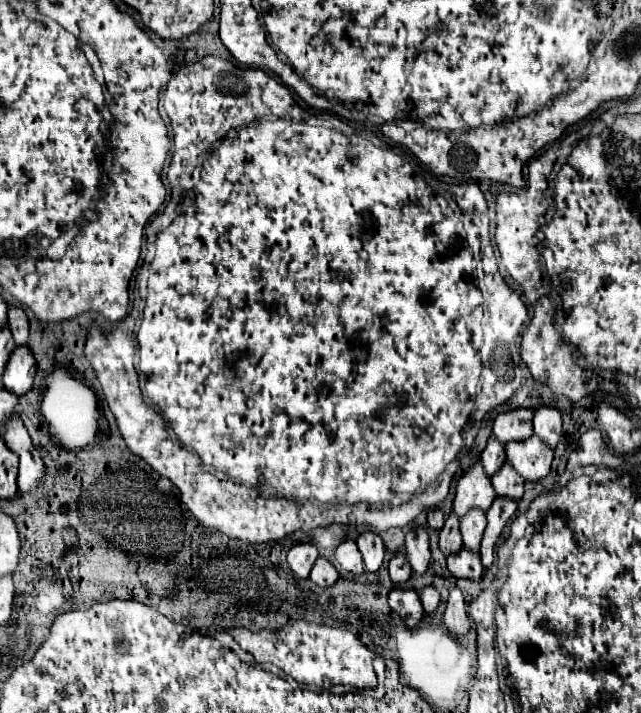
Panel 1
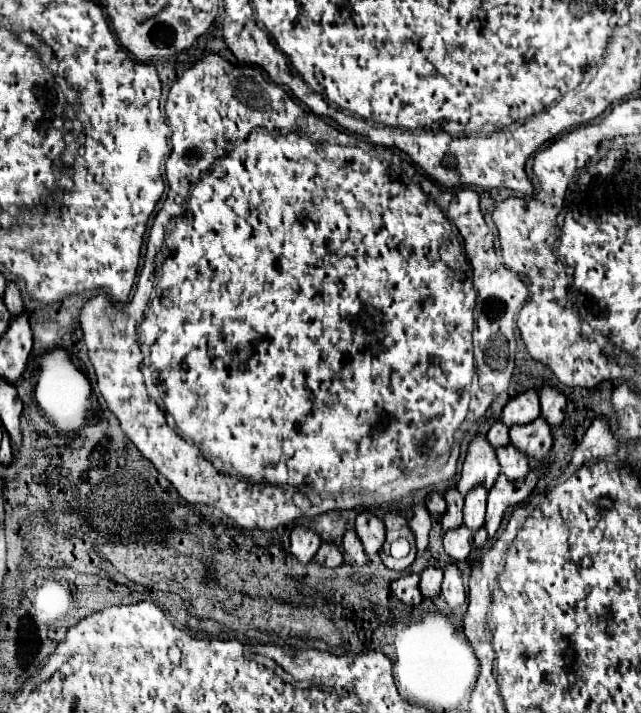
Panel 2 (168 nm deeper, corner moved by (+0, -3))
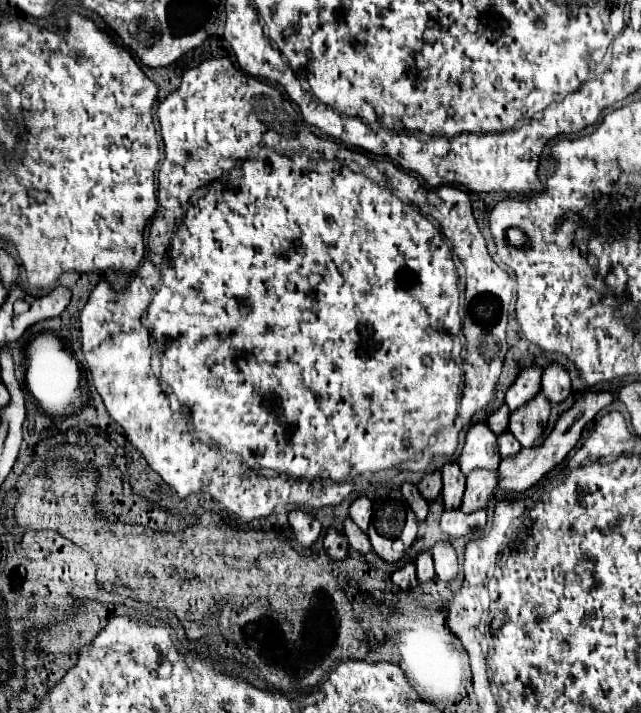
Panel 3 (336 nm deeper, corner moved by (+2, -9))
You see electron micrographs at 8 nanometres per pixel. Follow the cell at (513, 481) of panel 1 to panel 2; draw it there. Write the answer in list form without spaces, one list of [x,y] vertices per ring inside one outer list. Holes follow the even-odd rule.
[[[511,444],[497,450],[497,460],[501,464],[501,474],[505,474],[509,480],[521,480],[529,474],[529,462],[527,456],[515,450]]]

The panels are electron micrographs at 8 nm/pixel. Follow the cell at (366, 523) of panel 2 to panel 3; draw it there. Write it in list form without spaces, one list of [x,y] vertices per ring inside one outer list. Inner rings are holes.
[[[359,496],[359,498],[351,504],[349,512],[351,512],[353,522],[355,522],[361,530],[367,530],[369,520],[371,520],[371,514],[373,514],[373,504],[371,504],[371,500],[369,500],[367,496]]]

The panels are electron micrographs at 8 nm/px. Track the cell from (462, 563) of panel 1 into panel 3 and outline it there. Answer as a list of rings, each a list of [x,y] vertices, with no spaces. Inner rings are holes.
[[[443,510],[441,516],[441,530],[447,532],[449,538],[459,538],[465,536],[469,530],[473,530],[475,518],[471,514],[465,514],[461,510]]]

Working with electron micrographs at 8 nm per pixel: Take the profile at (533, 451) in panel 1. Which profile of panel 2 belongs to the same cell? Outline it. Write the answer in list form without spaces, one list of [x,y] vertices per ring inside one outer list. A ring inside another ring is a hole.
[[[537,418],[527,426],[513,426],[509,430],[509,436],[511,436],[511,444],[517,450],[521,450],[521,454],[527,454],[527,458],[533,458],[537,462],[545,460],[553,446],[551,428],[543,418]]]

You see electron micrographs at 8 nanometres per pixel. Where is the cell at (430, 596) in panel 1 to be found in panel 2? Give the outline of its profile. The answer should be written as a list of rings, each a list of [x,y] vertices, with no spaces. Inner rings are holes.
[[[425,568],[421,574],[421,594],[425,598],[437,598],[441,596],[441,580],[443,572],[437,568]]]

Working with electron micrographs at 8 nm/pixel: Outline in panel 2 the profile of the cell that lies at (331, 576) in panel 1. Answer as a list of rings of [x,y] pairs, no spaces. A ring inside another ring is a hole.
[[[325,542],[325,544],[321,544],[321,548],[315,554],[315,562],[325,566],[325,568],[339,568],[345,562],[345,558],[335,544]]]

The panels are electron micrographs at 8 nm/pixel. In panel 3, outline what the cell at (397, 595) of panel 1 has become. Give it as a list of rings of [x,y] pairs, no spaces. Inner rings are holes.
[[[407,562],[405,566],[397,568],[397,570],[393,572],[393,582],[395,582],[399,588],[413,588],[413,586],[417,586],[415,564],[413,564],[413,562]]]

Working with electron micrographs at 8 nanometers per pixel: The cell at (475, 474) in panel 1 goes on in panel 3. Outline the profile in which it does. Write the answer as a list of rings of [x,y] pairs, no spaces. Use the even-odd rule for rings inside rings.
[[[479,422],[469,428],[463,452],[459,456],[459,466],[465,476],[475,468],[485,468],[485,470],[499,468],[501,456],[495,440],[497,436],[487,428],[487,422]]]

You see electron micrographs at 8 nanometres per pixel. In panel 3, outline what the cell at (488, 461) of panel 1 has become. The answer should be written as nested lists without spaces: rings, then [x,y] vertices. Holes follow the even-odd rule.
[[[501,404],[489,418],[487,418],[487,424],[489,428],[495,432],[495,434],[501,434],[507,430],[507,422],[509,422],[509,408],[507,404]]]

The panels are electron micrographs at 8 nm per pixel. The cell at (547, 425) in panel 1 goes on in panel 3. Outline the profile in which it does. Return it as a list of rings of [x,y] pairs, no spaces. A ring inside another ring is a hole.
[[[549,364],[543,372],[543,384],[541,390],[545,392],[545,396],[551,402],[561,402],[569,396],[571,392],[571,380],[569,380],[569,372],[559,366],[559,364]]]

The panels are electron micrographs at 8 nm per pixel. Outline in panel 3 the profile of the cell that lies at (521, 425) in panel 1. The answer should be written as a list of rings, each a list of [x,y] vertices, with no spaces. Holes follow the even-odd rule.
[[[529,366],[519,372],[517,380],[513,382],[513,386],[505,394],[505,402],[509,404],[511,410],[529,402],[541,390],[541,376],[543,376],[541,366]]]

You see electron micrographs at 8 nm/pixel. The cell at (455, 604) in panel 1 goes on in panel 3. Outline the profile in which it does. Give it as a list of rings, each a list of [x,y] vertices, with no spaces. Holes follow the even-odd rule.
[[[439,540],[433,546],[433,558],[435,558],[435,574],[439,580],[453,580],[457,576],[457,554],[449,540]]]

